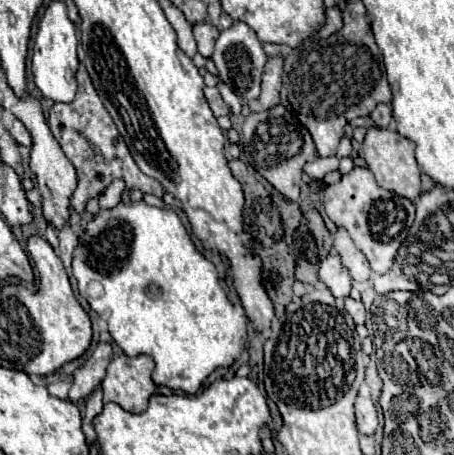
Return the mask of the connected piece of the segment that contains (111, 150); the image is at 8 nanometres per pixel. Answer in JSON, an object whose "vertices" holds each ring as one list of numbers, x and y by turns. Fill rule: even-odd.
{"vertices":[[79,65,75,77,77,77,77,85,79,85,75,99,71,103,55,103,49,109,49,117,47,117,53,137,59,141,63,153,67,155,67,159,73,163,73,167,77,171,79,181,71,195,73,209,77,213,83,213,87,199,99,197,103,193,103,189,117,177,123,177,129,189,141,189,143,193,153,193,153,195,161,197,163,187,153,177,147,177,133,161,125,141,119,137,119,131,117,131,113,119,109,117,105,105,101,103,83,65]]}

